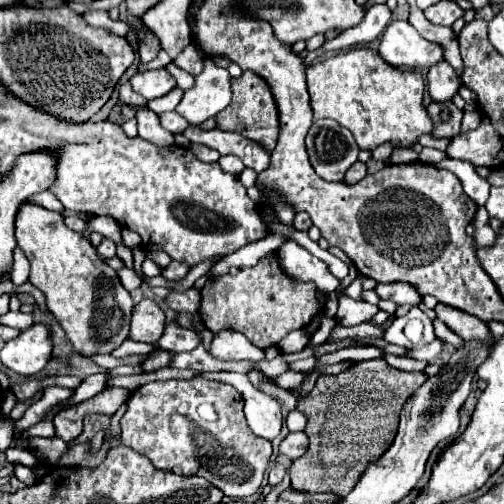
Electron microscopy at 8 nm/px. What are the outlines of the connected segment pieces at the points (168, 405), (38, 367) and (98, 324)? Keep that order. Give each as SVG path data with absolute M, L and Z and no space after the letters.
M191 378L191 380L167 380L167 382L149 382L133 392L129 398L127 412L121 418L121 440L129 444L139 454L147 456L155 468L181 474L181 476L203 476L213 486L217 486L225 496L245 498L253 496L263 482L263 474L271 458L271 442L255 436L243 416L243 398L241 394L221 382Z
M43 324L21 332L17 338L5 342L1 350L1 364L19 376L39 374L51 360L53 340Z
M25 202L21 206L21 212L17 214L15 236L17 236L17 244L23 248L25 256L31 262L31 276L29 276L31 284L45 294L47 308L53 312L57 322L67 332L71 346L85 358L89 358L91 354L109 354L117 346L121 346L121 342L129 336L133 300L131 294L123 288L123 284L117 280L117 272L97 256L91 242L79 236L77 232L69 230L63 224L63 216L59 212L49 212L29 202Z

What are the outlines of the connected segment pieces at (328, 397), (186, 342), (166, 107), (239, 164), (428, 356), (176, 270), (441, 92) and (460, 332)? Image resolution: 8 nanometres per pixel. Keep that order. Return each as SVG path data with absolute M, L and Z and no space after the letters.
M383 358L379 360L365 360L357 362L349 370L337 374L337 376L319 376L313 392L297 404L297 408L307 414L309 424L305 428L305 434L309 436L311 444L305 452L305 456L297 458L293 466L289 468L291 476L291 488L297 492L333 492L339 498L347 496L351 488L359 482L361 474L369 466L369 462L377 460L389 444L393 444L397 436L397 424L399 414L409 396L427 380L423 372L403 372L397 368L391 368Z
M171 322L161 340L157 342L161 348L165 350L173 350L173 352L187 352L187 350L193 350L199 346L199 336L193 332L193 330L185 330L185 328L179 328L175 322Z
M175 88L175 90L169 92L167 96L161 96L161 98L157 98L157 100L147 102L147 106L149 106L149 110L153 110L155 114L163 114L163 112L175 110L175 106L181 102L181 96L183 96L181 88Z
M233 155L221 156L218 163L225 172L232 174L241 173L245 168L241 159Z
M437 338L435 342L431 342L431 344L427 344L419 350L405 350L405 356L415 358L415 360L423 360L423 362L433 362L433 360L439 358L441 348L443 348L443 342Z
M173 260L167 268L162 271L161 275L168 281L178 282L181 278L187 276L189 269L187 264Z
M443 60L429 68L427 84L429 84L431 98L435 102L445 102L445 100L453 98L453 94L459 90L461 82L457 78L457 72Z
M437 304L435 312L437 312L437 318L441 318L465 342L469 342L469 340L481 340L481 342L491 340L491 332L489 332L487 324L477 320L477 316L455 310L447 304Z

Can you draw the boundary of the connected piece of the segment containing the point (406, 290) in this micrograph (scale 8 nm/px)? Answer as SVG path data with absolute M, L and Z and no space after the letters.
M389 282L389 284L377 284L375 292L381 300L391 300L395 304L411 304L417 306L421 302L421 296L417 290L407 282Z

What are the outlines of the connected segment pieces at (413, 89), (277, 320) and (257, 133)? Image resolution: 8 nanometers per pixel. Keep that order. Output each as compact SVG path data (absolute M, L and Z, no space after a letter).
M353 48L307 68L307 88L313 118L333 118L347 126L361 150L375 150L391 142L395 148L411 148L423 134L433 132L433 120L423 106L423 76L385 64L371 48Z
M275 252L261 258L255 266L239 268L235 276L215 276L201 288L199 318L213 334L221 330L243 332L259 348L275 346L285 334L305 328L325 310L327 294L321 294L313 282L299 282L287 276Z
M243 72L241 78L233 80L233 102L225 112L219 112L217 118L217 128L227 128L229 132L239 132L245 138L261 144L265 150L273 152L277 134L279 134L279 122L277 122L277 106L273 104L273 94L269 92L269 86L265 80L261 80L255 72Z

